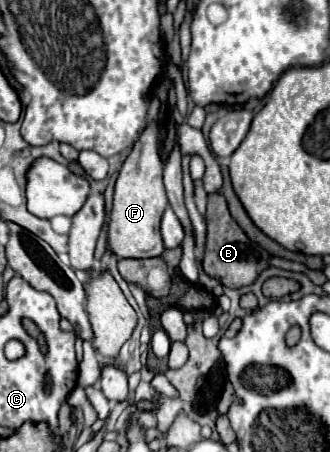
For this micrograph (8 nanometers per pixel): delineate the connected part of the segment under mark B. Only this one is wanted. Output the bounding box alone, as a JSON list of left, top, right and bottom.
[204,193,270,289]

